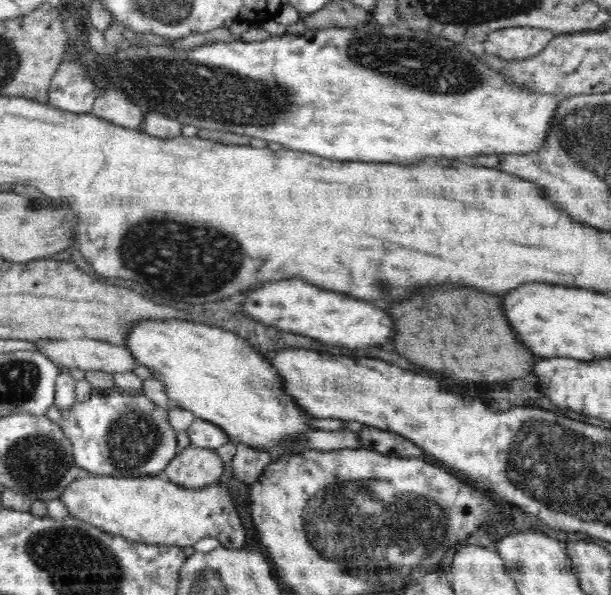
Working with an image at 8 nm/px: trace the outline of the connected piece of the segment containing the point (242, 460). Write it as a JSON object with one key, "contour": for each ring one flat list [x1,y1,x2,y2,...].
{"contour":[[237,443,237,445,231,465,233,474,236,474,238,480,251,484,264,472,274,457,270,452,262,449,248,447,242,443]]}

